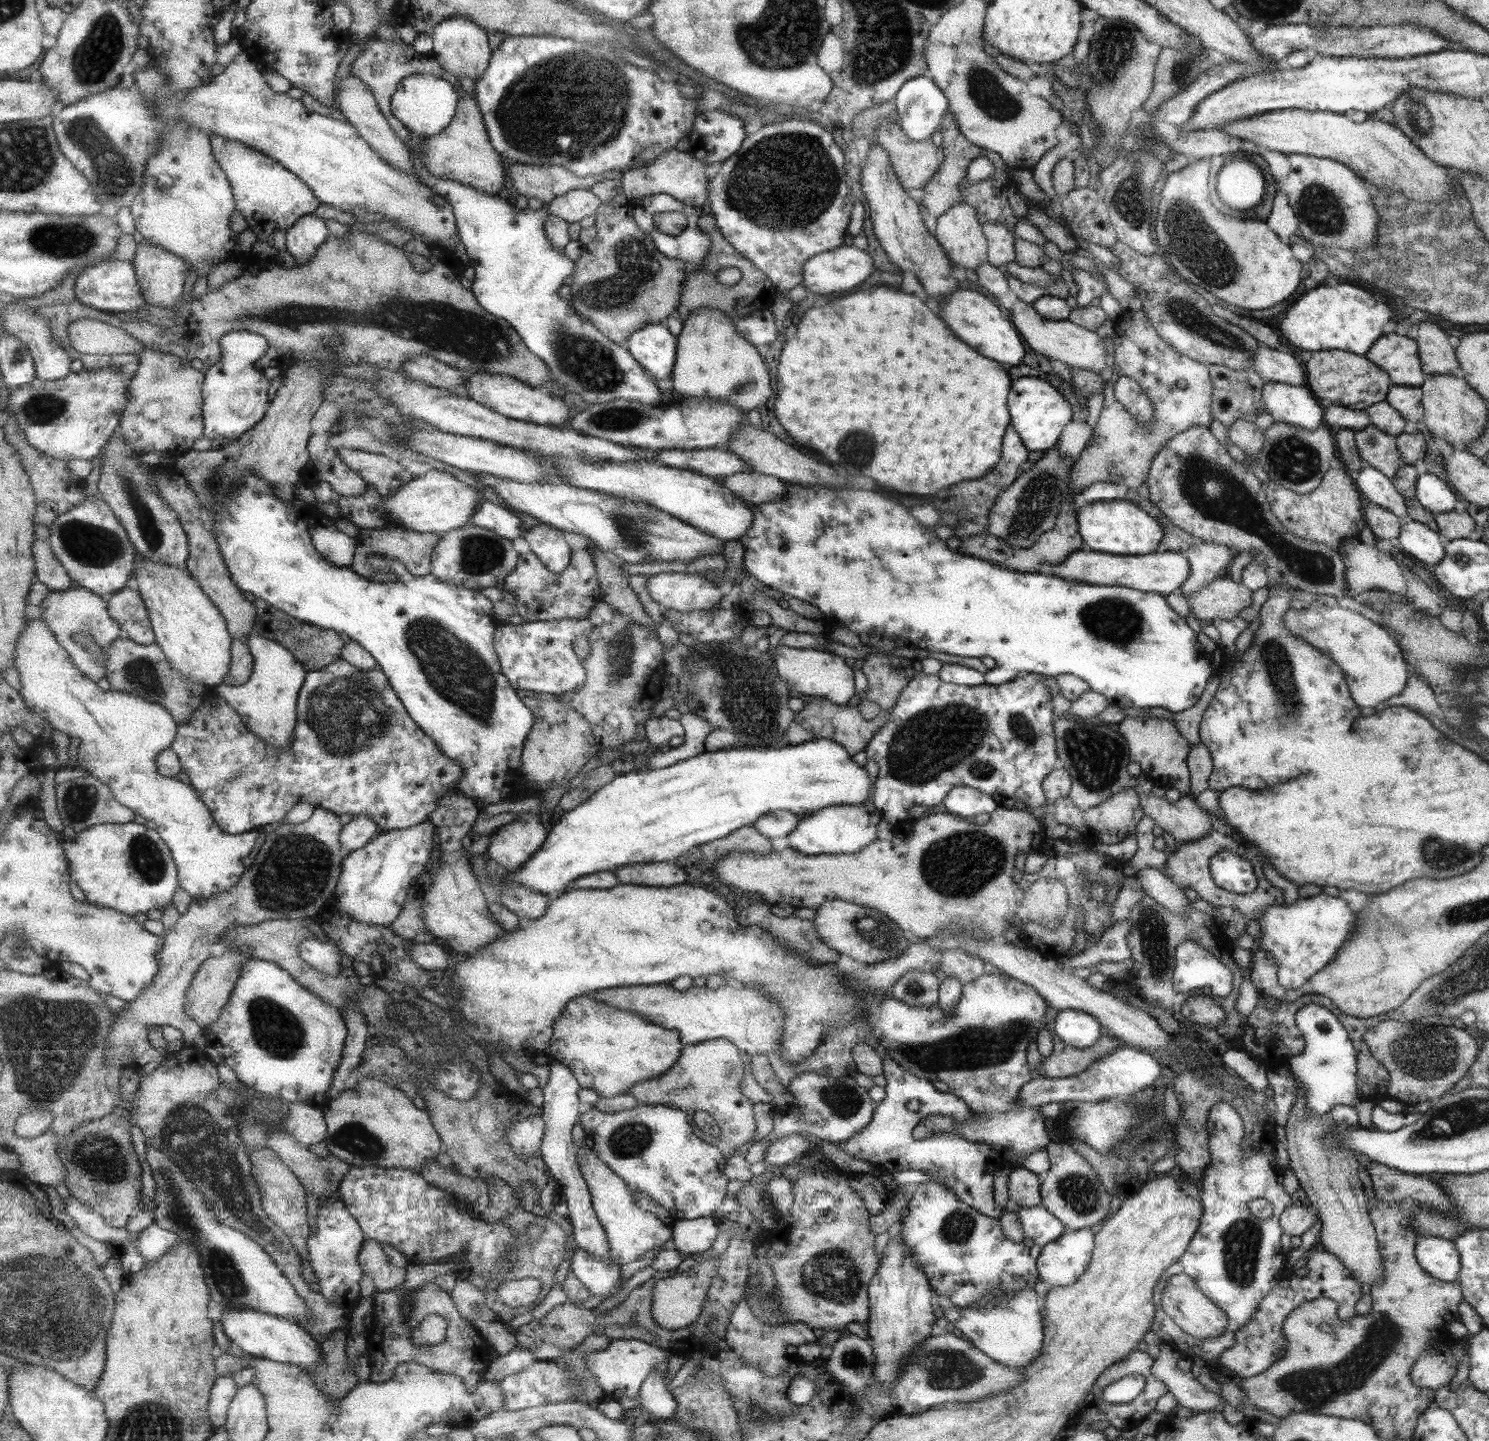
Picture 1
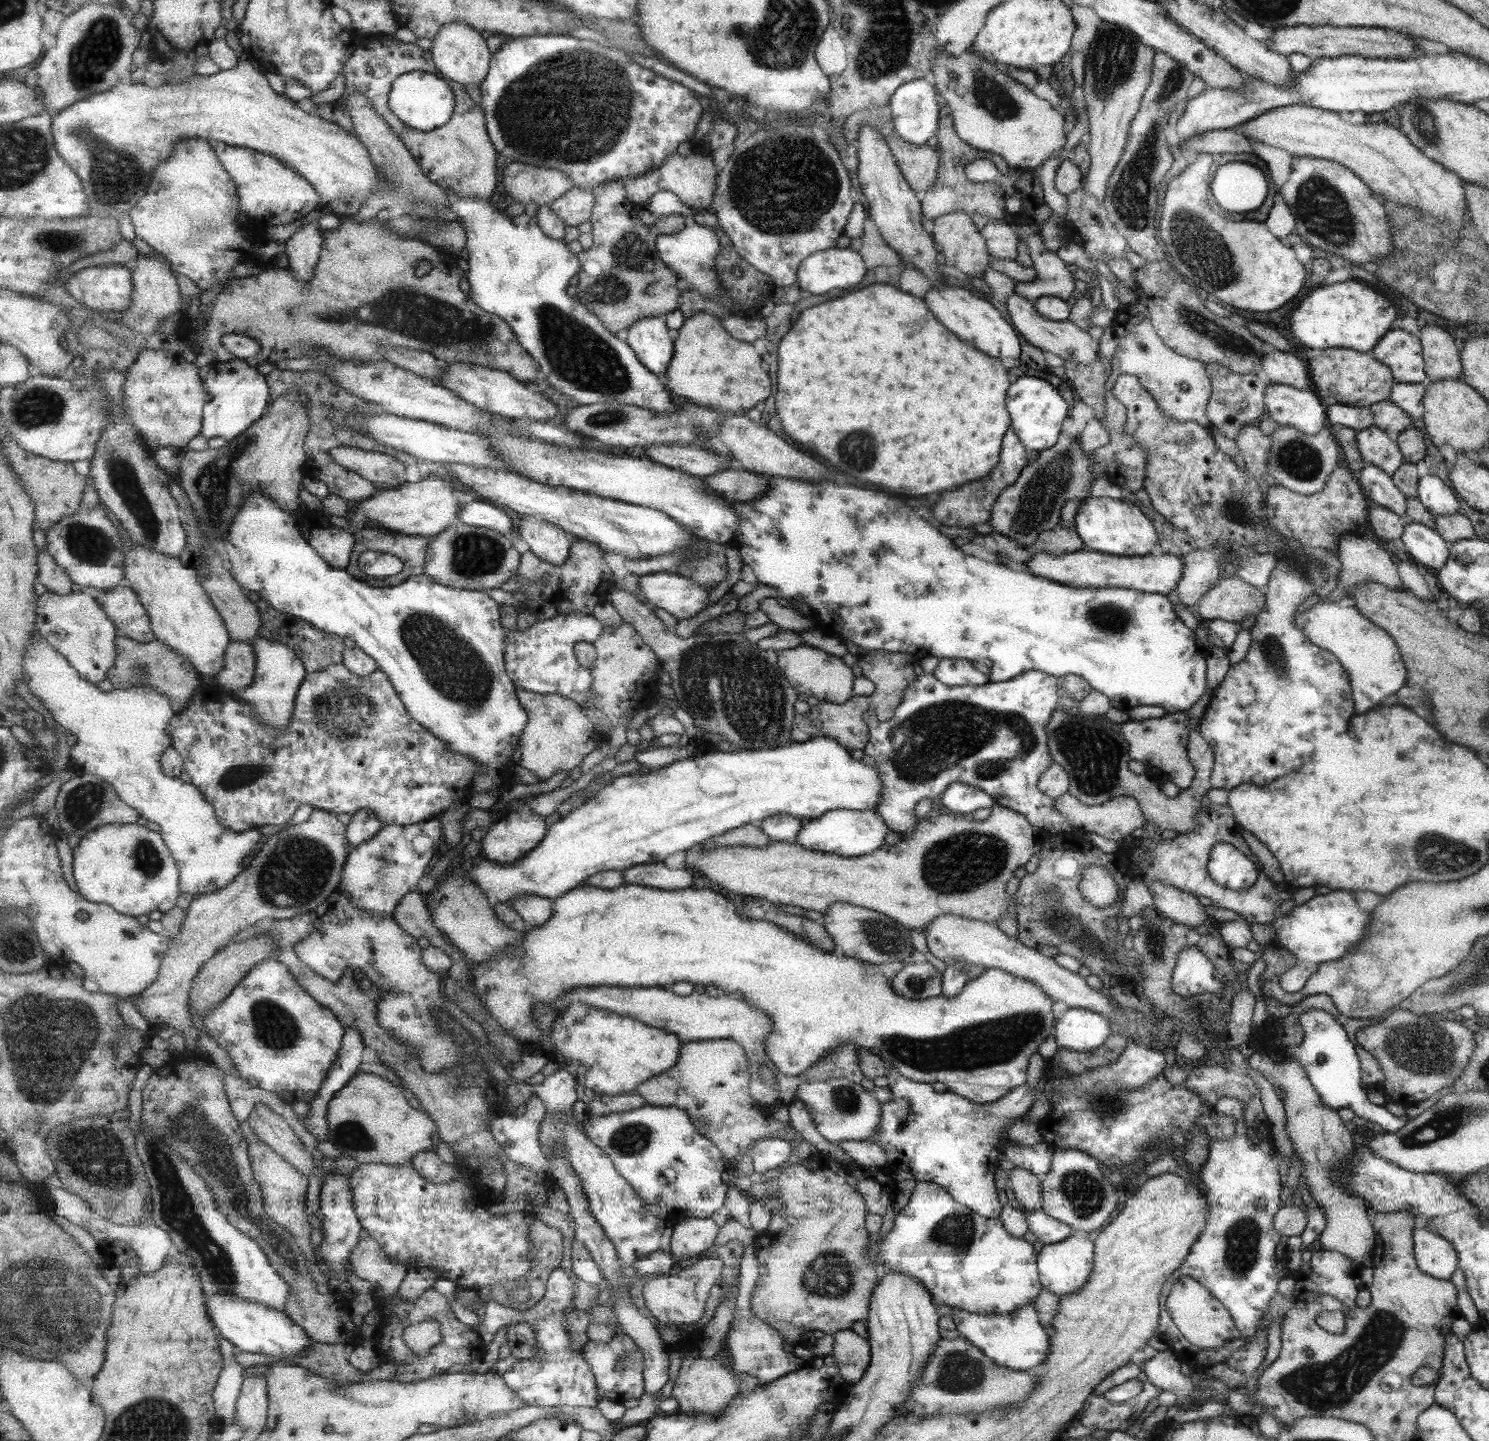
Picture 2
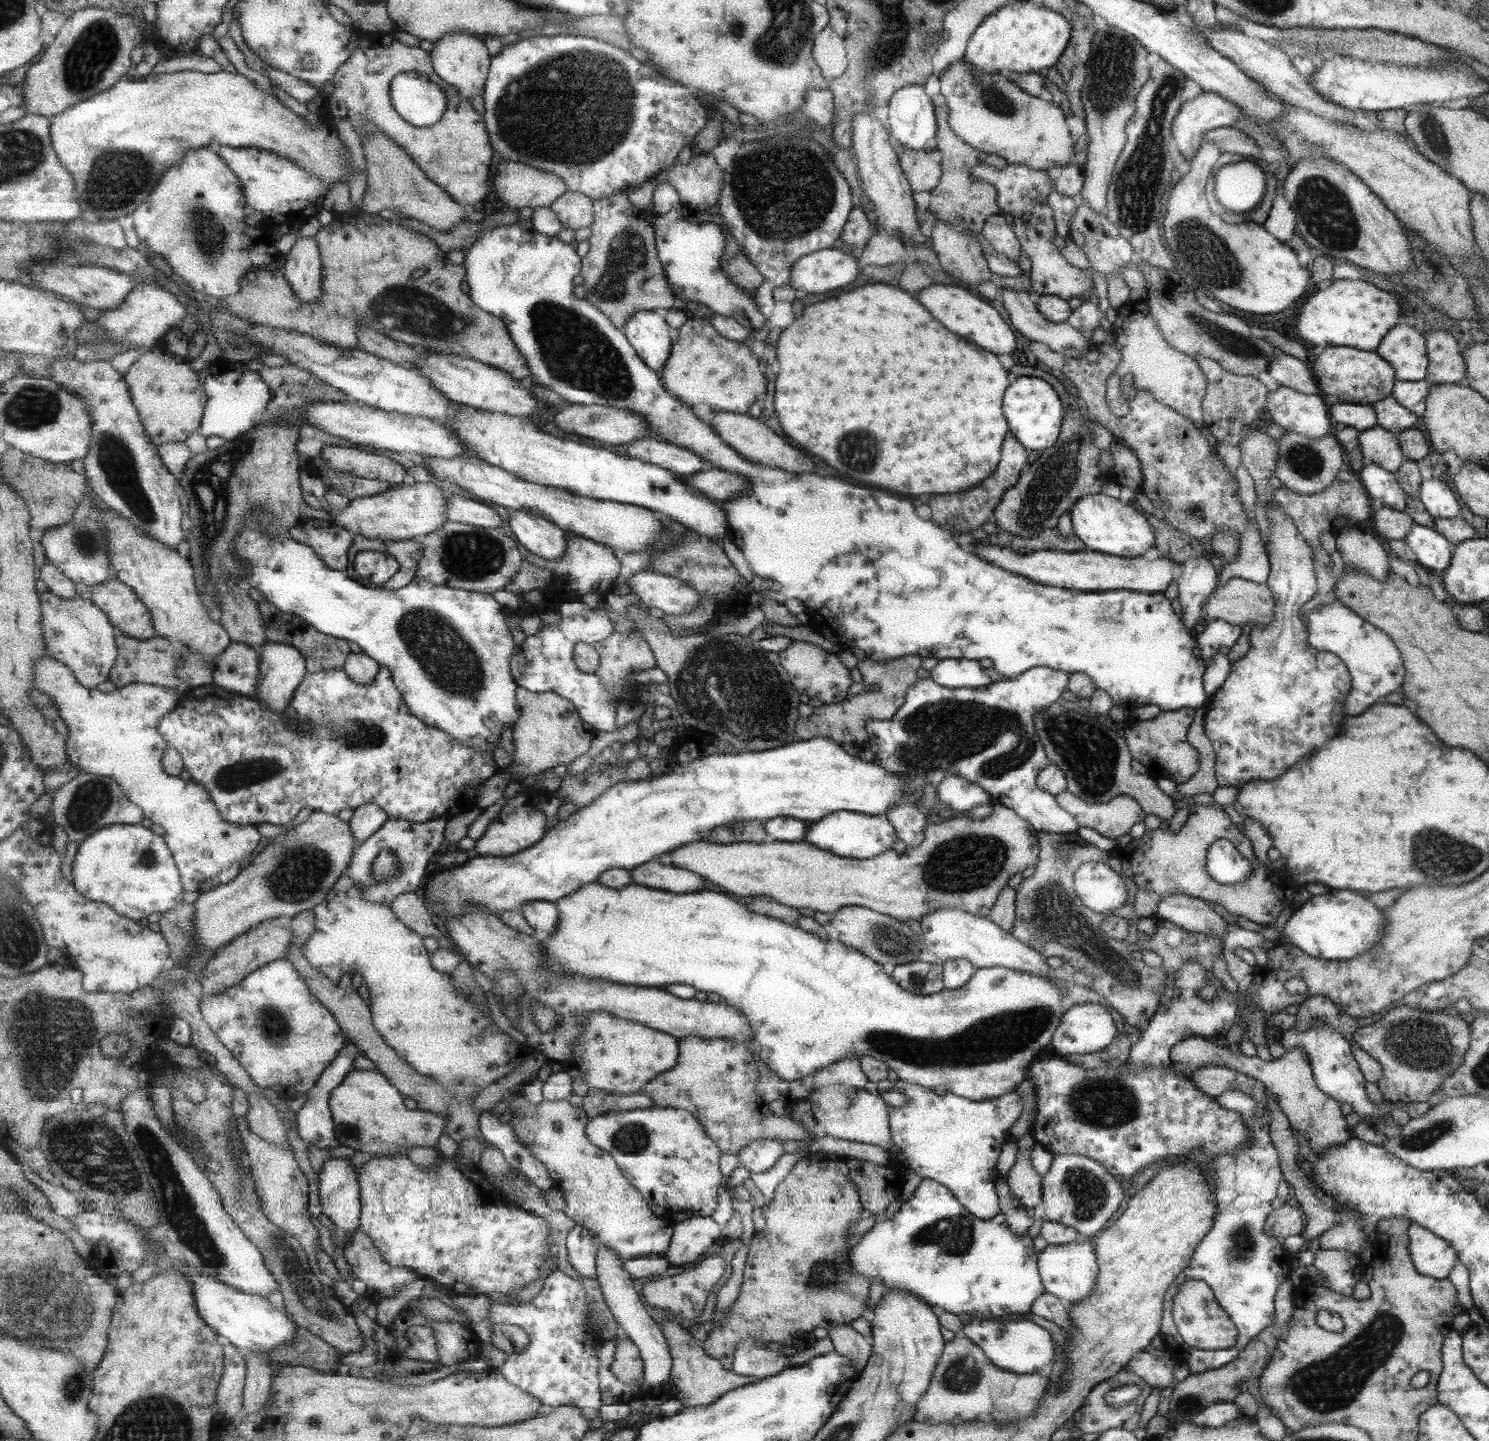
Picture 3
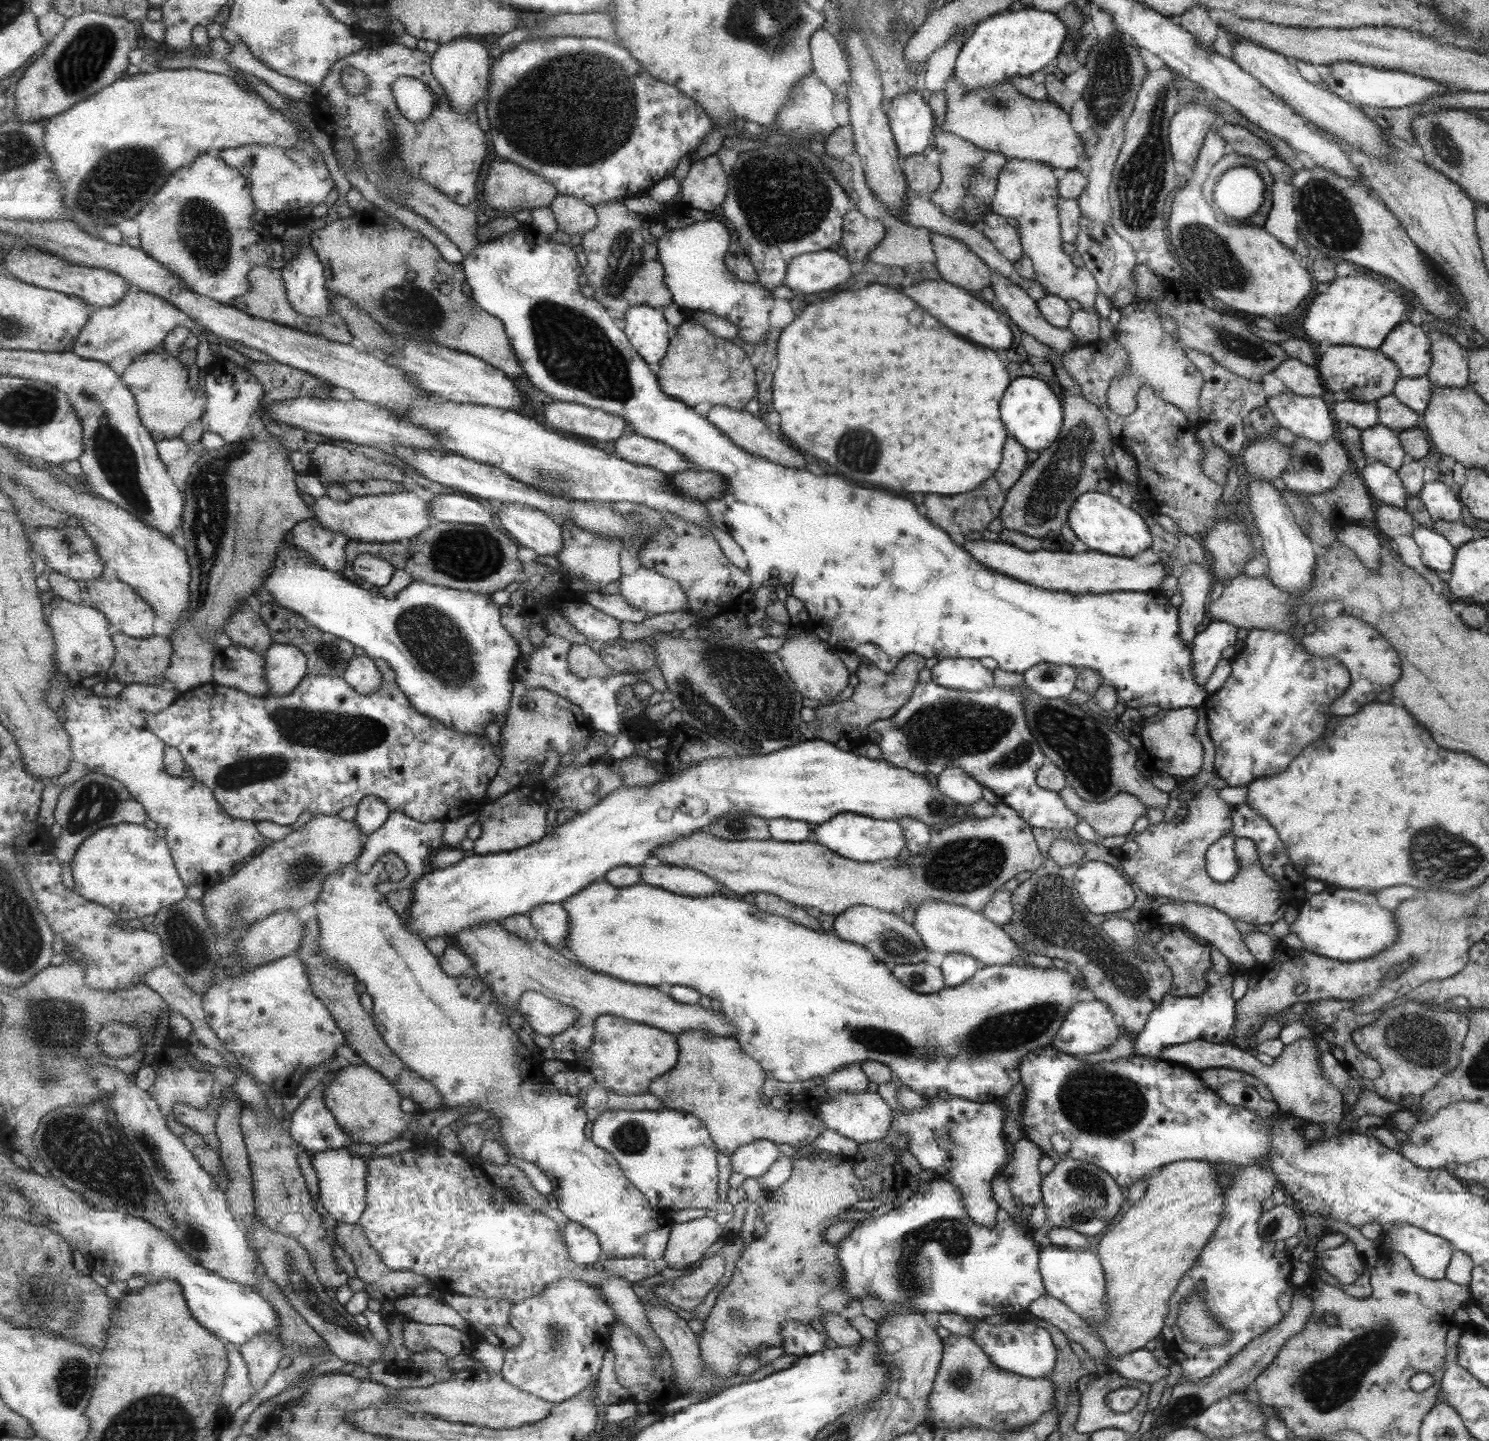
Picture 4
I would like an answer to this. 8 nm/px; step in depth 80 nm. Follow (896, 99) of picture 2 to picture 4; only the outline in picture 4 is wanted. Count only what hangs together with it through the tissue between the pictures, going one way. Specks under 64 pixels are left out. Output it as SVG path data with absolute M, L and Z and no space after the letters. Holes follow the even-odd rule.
M919 92L898 94L887 111L901 158L919 154L929 146L929 132L934 126L934 115L921 100Z

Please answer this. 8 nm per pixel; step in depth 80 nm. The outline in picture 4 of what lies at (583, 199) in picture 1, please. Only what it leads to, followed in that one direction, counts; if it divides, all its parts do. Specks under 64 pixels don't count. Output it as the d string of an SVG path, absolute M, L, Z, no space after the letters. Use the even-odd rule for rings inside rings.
M557 196L551 208L558 219L559 230L571 235L587 234L598 228L600 218L596 207L576 196Z

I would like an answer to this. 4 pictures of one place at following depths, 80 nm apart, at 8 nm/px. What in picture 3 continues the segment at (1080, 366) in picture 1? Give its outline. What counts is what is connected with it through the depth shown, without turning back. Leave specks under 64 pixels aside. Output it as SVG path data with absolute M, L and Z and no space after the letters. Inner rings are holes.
M998 289L998 306L1002 307L1005 314L1009 315L1009 322L1015 329L1028 340L1033 342L1042 342L1053 352L1063 355L1067 358L1083 358L1085 351L1089 349L1089 344L1083 339L1075 328L1066 323L1050 322L1037 310L1037 304L1031 302L1030 297L1025 292L1015 290Z

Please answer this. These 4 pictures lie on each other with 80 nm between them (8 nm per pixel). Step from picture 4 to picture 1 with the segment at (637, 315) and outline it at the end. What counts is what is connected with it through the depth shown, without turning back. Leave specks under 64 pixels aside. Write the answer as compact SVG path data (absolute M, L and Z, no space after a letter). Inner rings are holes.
M666 322L647 324L627 340L628 349L656 380L671 379L678 354L678 338L675 340L675 337Z

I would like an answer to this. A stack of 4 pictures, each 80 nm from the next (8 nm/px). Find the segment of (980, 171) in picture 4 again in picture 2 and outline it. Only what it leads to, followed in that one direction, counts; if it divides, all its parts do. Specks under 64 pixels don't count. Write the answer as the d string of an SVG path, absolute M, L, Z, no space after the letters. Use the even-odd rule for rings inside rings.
M944 105L939 113L938 133L936 134L937 147L939 156L943 158L943 166L939 169L939 180L934 182L934 185L925 191L922 198L922 211L926 217L930 219L949 214L954 210L963 210L969 215L971 222L981 232L987 221L1005 221L1011 218L1005 211L1005 196L1004 190L994 182L972 183L966 179L964 168L966 164L984 158L994 164L994 167L1002 175L1009 172L1011 169L1006 162L996 154L991 152L977 150L961 140L952 127L952 118L949 107Z

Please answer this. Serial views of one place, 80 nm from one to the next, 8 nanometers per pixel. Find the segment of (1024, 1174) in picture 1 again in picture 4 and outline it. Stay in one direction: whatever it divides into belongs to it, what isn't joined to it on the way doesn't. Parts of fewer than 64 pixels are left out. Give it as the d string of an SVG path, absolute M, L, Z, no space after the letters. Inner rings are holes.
M1021 1138L1009 1145L1010 1153L1005 1165L998 1173L1009 1185L1014 1202L1021 1205L1035 1206L1042 1199L1042 1171L1038 1169L1042 1151L1030 1142Z

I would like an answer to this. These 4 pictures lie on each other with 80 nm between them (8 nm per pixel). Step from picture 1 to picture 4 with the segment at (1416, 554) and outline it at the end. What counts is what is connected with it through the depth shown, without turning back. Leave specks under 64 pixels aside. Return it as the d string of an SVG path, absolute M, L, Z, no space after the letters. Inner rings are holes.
M1421 527L1414 529L1411 538L1415 544L1421 549L1422 563L1433 572L1447 572L1451 570L1454 564L1454 556L1456 548L1452 547L1448 539L1433 531L1429 527Z

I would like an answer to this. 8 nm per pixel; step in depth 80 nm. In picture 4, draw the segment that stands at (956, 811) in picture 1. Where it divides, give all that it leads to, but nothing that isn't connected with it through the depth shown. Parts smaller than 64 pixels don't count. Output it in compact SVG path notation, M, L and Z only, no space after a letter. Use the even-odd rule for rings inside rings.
M949 767L937 776L937 788L959 805L969 805L982 797L983 788L961 768Z

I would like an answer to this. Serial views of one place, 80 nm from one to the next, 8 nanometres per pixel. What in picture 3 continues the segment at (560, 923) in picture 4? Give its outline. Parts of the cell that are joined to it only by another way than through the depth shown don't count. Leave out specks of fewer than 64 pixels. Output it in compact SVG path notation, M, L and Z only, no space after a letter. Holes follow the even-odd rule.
M536 900L520 910L528 923L537 931L542 941L548 940L558 930L559 908L557 903Z

